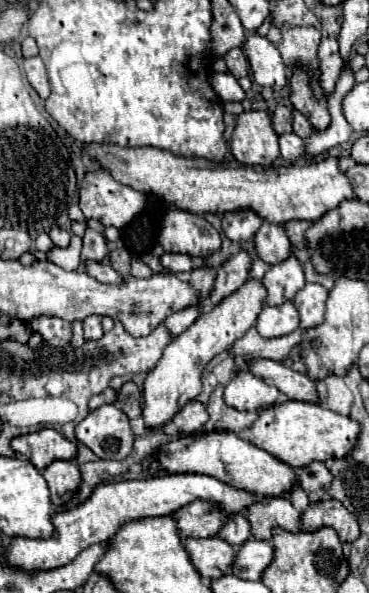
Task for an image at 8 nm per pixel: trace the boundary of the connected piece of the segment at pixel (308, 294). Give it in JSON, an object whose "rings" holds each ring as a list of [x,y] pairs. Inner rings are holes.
{"rings":[[[307,283],[297,295],[293,305],[299,311],[299,327],[301,329],[313,329],[315,325],[323,323],[325,317],[325,301],[327,301],[327,291],[321,285]]]}

